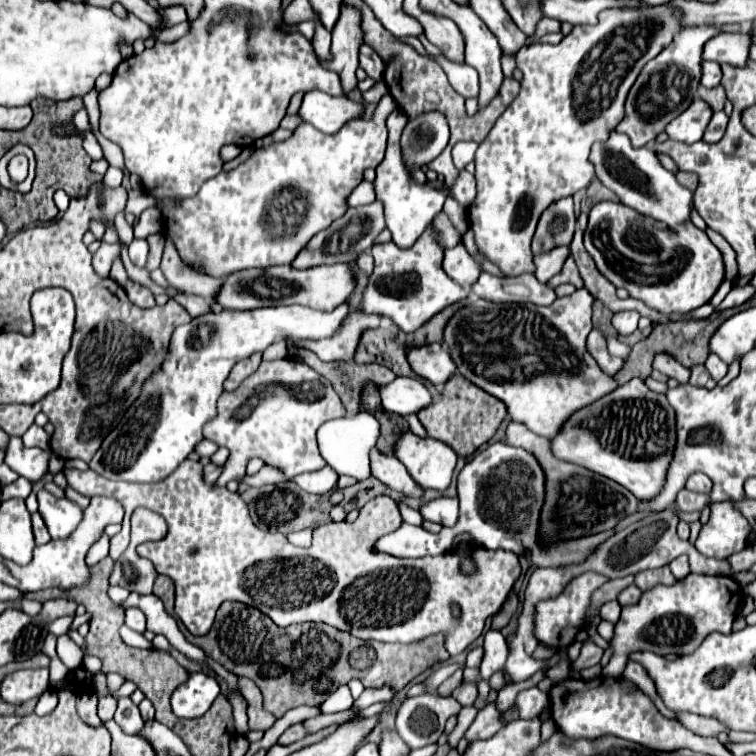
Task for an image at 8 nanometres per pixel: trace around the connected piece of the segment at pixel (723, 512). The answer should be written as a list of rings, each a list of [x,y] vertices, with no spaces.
[[[732,501],[712,503],[710,521],[702,527],[696,539],[696,549],[706,557],[728,559],[732,553],[746,547],[748,533],[750,525],[744,515],[732,507]]]

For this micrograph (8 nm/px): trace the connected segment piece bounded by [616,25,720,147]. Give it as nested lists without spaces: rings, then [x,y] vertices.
[[[702,25],[694,29],[684,29],[674,37],[674,41],[660,53],[644,71],[638,75],[636,83],[632,85],[626,107],[624,107],[624,119],[618,123],[616,131],[626,133],[634,147],[644,147],[650,141],[654,141],[666,125],[676,119],[682,111],[688,109],[688,105],[696,97],[696,87],[700,83],[700,61],[702,61],[702,47],[704,43],[718,35],[720,29],[716,25]]]

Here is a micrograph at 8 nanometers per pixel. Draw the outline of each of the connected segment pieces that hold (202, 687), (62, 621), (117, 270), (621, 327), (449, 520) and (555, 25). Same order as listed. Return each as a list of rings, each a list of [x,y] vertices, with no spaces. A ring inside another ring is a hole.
[[[193,672],[186,683],[172,693],[172,711],[182,719],[204,715],[220,695],[220,685],[201,672]]]
[[[66,616],[54,620],[54,622],[50,624],[49,632],[57,637],[66,634],[73,619],[74,616]]]
[[[117,257],[110,270],[110,278],[122,286],[127,280],[128,275],[120,257]]]
[[[620,311],[612,317],[612,325],[620,335],[630,335],[638,329],[638,319],[640,319],[638,311]]]
[[[442,497],[442,499],[430,501],[422,507],[420,513],[426,521],[436,521],[444,527],[454,527],[456,519],[458,519],[458,499]]]
[[[542,19],[538,25],[536,25],[536,33],[532,35],[532,41],[540,41],[542,35],[546,33],[554,33],[554,31],[560,31],[560,23],[554,21],[554,19]]]

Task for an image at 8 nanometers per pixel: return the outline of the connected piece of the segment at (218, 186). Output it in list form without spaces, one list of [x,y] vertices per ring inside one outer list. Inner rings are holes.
[[[386,93],[370,119],[348,121],[334,135],[324,135],[324,133],[316,131],[312,125],[300,123],[296,127],[296,131],[292,133],[292,137],[288,137],[280,143],[274,143],[266,149],[256,149],[256,153],[248,161],[238,165],[236,169],[232,169],[228,173],[222,171],[216,177],[208,179],[192,199],[184,199],[180,203],[168,201],[162,211],[164,223],[166,223],[166,233],[174,239],[182,261],[192,263],[192,265],[202,263],[204,271],[208,271],[208,275],[220,277],[220,279],[226,279],[228,275],[242,271],[242,269],[252,269],[252,267],[266,269],[272,265],[292,263],[292,259],[312,239],[312,235],[326,229],[332,221],[336,221],[338,217],[342,217],[346,213],[346,199],[352,193],[352,189],[362,181],[362,171],[368,167],[376,167],[384,159],[386,139],[388,139],[386,119],[394,109],[396,109],[396,103],[394,103],[392,95]],[[300,191],[304,191],[304,199],[308,199],[308,219],[304,219],[304,223],[300,223],[300,219],[306,213],[306,203],[300,197]],[[264,207],[268,207],[270,235],[268,235],[268,231],[264,231]]]

